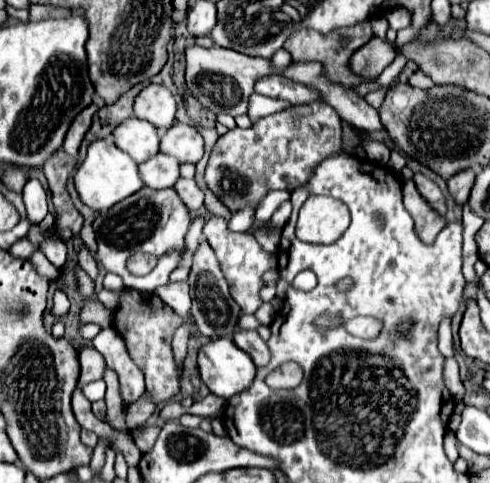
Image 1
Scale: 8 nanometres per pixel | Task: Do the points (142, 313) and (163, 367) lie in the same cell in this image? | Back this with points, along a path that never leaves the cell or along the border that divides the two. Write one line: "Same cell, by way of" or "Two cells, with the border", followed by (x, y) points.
Same cell, by way of (152, 354)

